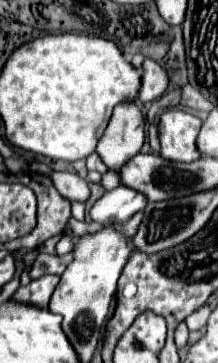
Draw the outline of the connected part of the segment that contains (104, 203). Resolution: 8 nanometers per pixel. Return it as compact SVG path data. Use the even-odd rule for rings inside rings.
M118 185L112 191L106 191L90 209L92 221L98 223L126 223L134 213L142 211L146 205L144 195Z

